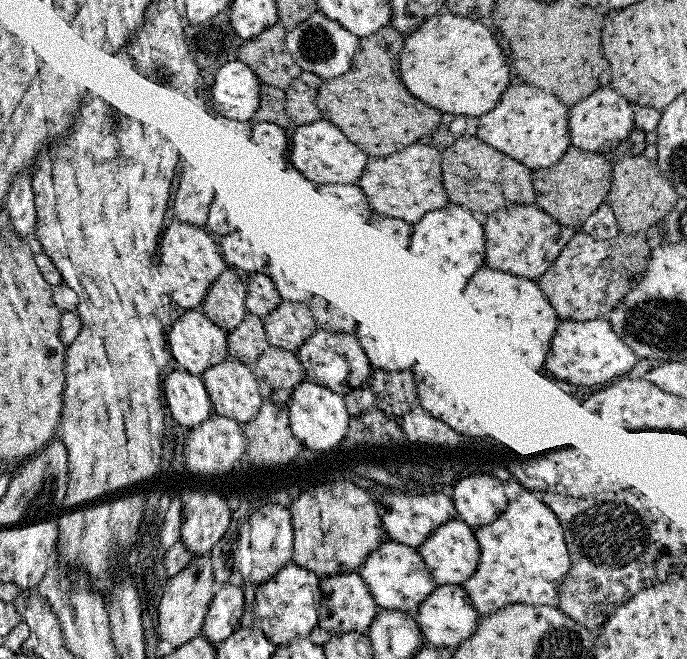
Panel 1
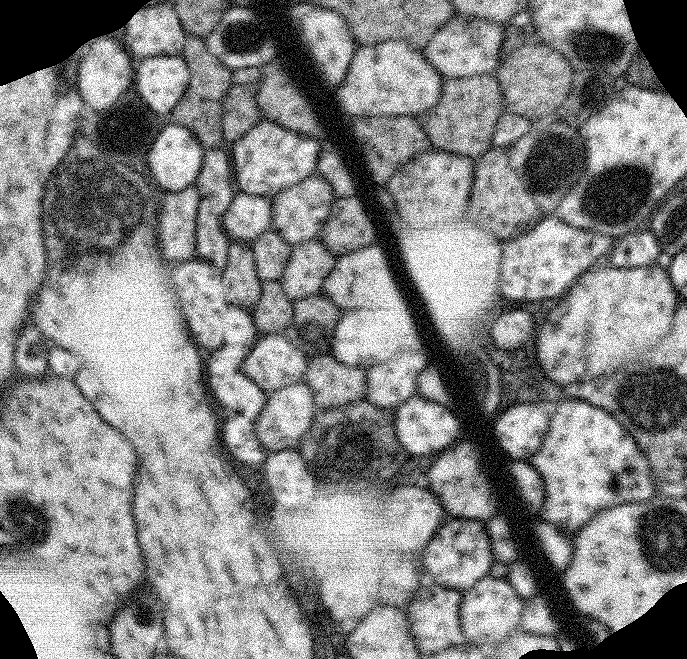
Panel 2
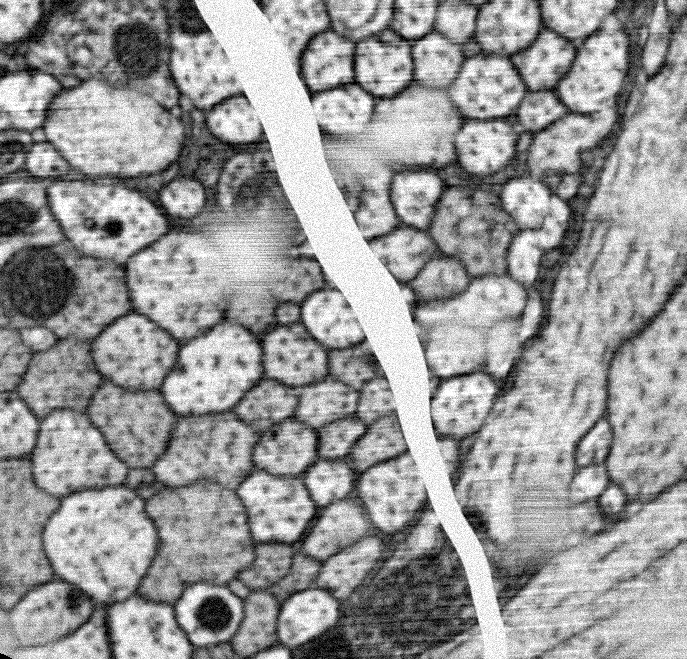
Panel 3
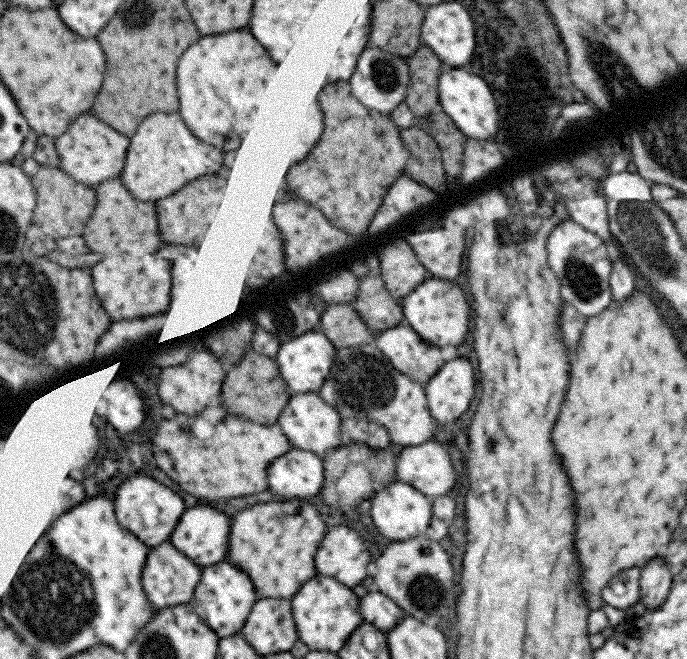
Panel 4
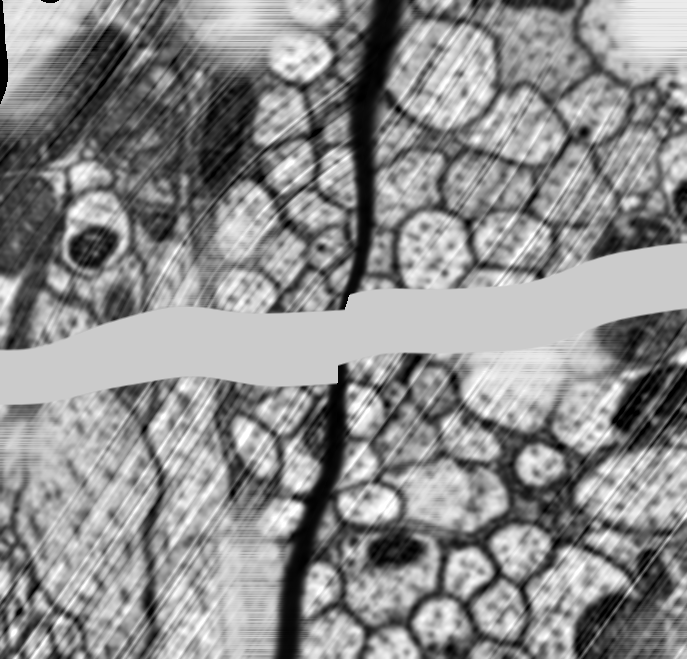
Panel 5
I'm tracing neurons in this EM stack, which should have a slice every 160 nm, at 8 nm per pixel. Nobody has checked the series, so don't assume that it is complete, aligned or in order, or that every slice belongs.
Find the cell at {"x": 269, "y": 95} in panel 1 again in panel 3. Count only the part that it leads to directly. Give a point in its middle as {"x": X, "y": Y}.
{"x": 302, "y": 574}

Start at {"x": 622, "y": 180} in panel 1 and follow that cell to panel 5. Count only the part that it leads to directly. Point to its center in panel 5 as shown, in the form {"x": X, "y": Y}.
{"x": 629, "y": 163}

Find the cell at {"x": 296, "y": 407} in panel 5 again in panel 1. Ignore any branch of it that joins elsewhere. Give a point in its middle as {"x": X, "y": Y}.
{"x": 234, "y": 390}

